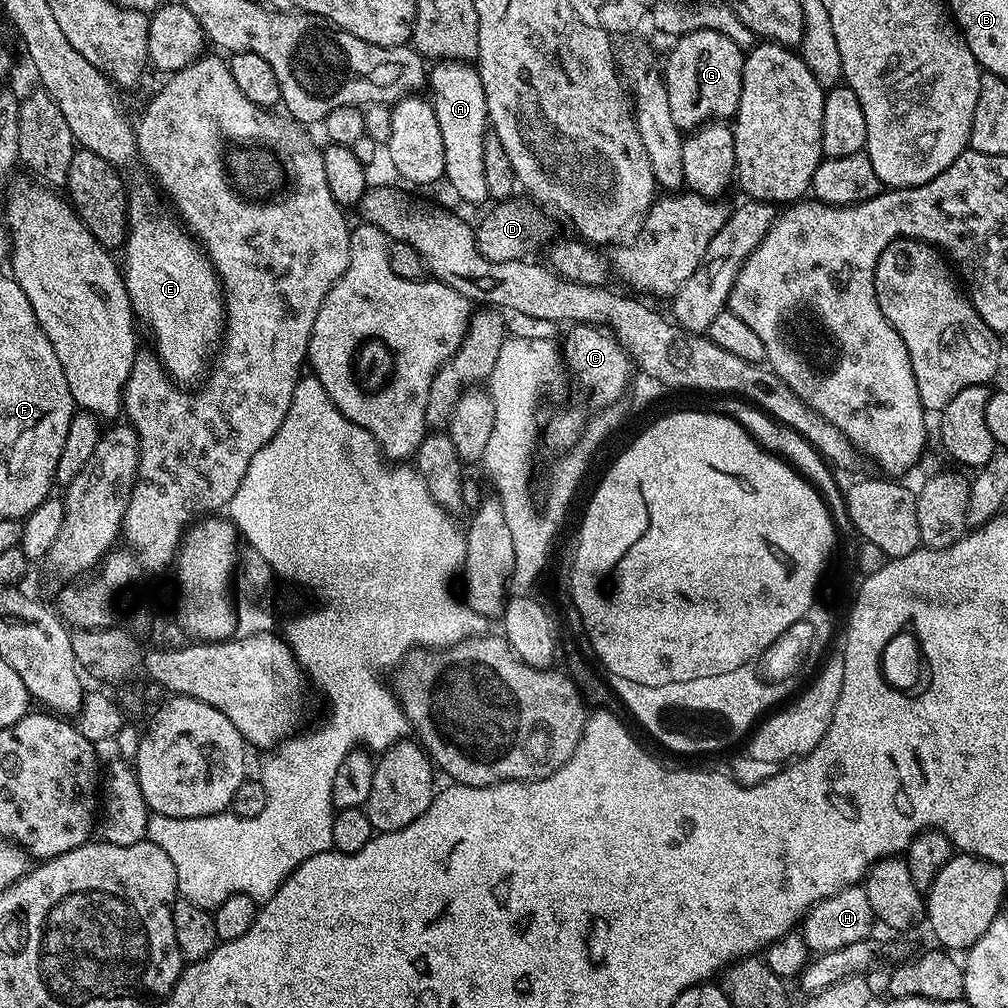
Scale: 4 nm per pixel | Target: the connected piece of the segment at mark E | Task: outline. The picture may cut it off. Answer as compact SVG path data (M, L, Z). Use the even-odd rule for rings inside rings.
M132 188L128 193L128 238L122 249L124 255L124 264L122 260L122 275L124 277L124 285L128 291L128 297L132 303L132 310L135 319L148 327L148 332L152 335L152 344L154 347L154 355L160 359L160 365L164 367L165 372L172 377L173 381L180 386L192 386L197 383L209 371L210 361L213 359L214 353L217 351L218 345L221 343L224 335L224 289L220 287L220 275L216 273L216 268L208 259L207 252L200 247L199 243L194 239L191 232L184 227L183 223L175 215L167 216L160 210L160 200L162 204L162 196L159 191L148 188Z

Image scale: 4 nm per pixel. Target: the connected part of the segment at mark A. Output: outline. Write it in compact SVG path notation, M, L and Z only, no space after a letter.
M445 60L431 65L427 87L432 88L432 109L442 130L442 150L446 150L444 180L452 192L468 204L489 203L486 182L490 173L483 157L484 140L490 133L490 114L486 110L486 90L479 72L471 63Z

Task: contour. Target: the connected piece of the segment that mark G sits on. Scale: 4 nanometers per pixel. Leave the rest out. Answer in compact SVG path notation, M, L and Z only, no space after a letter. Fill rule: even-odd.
M718 30L687 32L673 44L676 45L669 50L668 61L663 61L662 75L674 126L695 130L701 124L731 121L742 98L745 53L726 34L718 34Z

